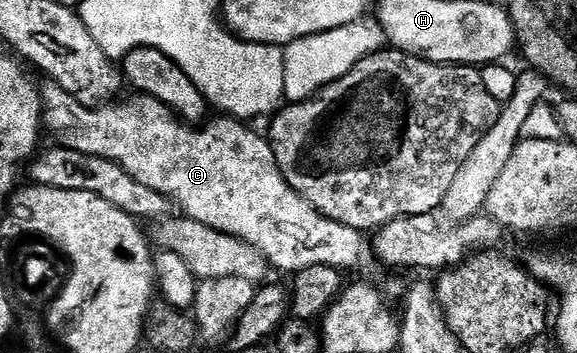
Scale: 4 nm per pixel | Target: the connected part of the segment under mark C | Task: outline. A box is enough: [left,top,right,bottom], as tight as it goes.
[42,86,363,274]

